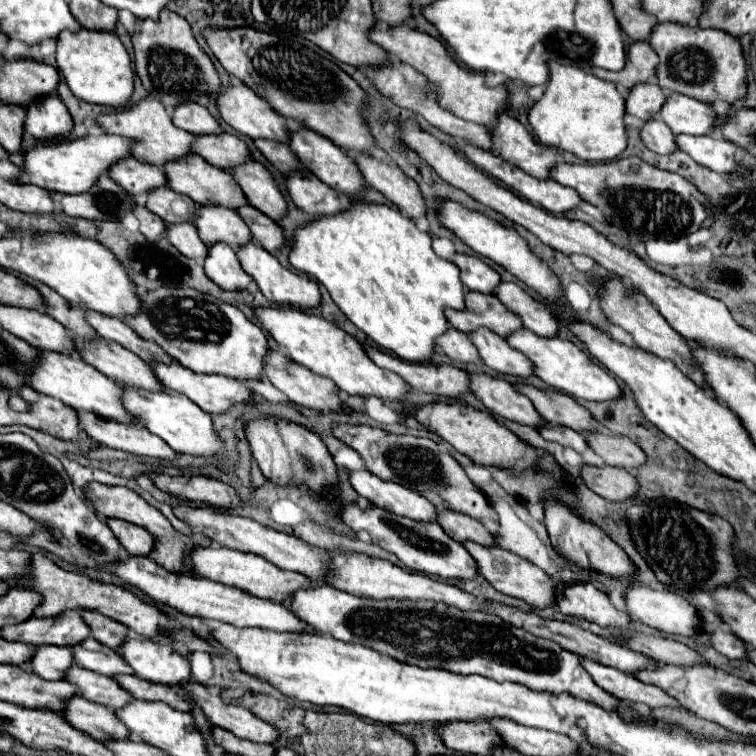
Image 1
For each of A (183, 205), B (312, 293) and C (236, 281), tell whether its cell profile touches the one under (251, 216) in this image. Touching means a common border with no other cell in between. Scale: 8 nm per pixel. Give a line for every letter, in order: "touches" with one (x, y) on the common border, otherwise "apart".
A: apart
B: touches (263, 247)
C: apart

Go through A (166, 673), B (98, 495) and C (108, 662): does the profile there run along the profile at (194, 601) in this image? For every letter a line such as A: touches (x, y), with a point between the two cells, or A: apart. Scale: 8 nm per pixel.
A: apart
B: touches (168, 571)
C: apart

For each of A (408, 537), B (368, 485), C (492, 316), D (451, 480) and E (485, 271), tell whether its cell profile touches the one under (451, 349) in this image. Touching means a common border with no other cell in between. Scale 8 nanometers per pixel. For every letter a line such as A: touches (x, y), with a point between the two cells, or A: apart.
A: apart
B: apart
C: touches (458, 329)
D: apart
E: apart

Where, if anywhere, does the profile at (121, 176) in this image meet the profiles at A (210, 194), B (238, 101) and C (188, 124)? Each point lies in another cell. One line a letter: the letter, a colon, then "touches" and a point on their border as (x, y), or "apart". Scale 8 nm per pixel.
A: touches (165, 175)
B: apart
C: apart

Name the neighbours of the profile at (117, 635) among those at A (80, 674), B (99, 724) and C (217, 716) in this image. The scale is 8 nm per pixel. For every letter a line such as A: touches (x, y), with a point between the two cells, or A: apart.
A: apart
B: apart
C: apart

